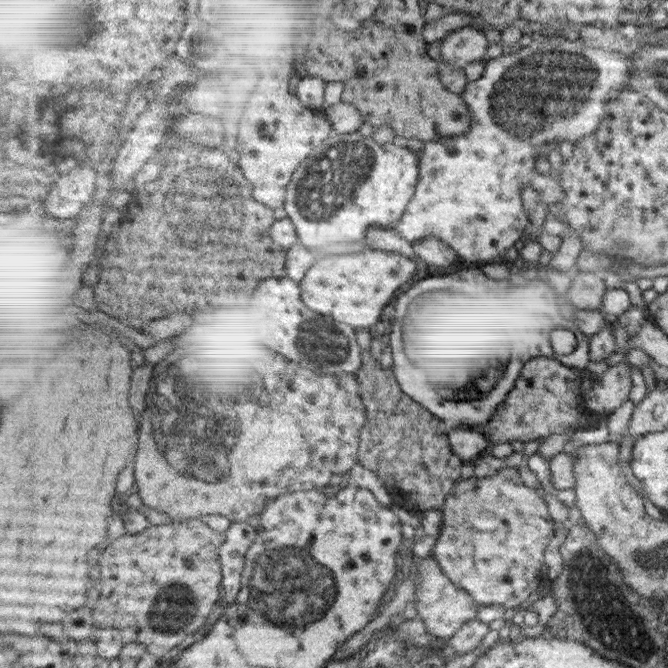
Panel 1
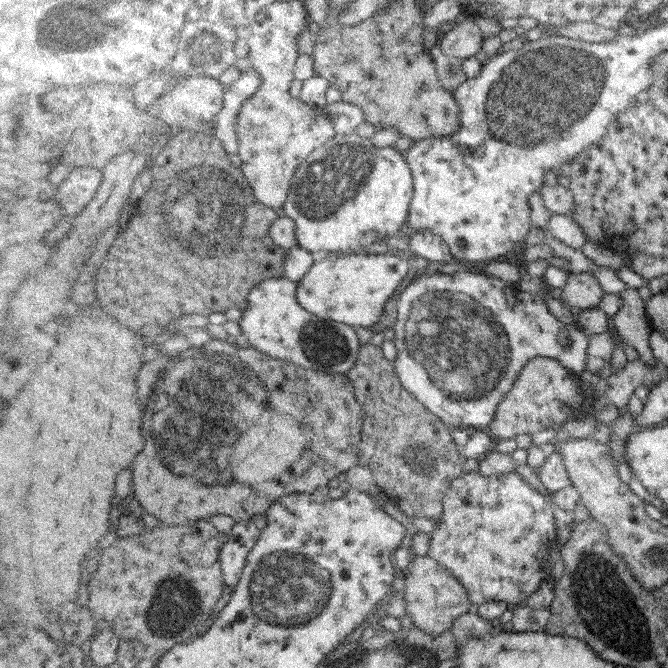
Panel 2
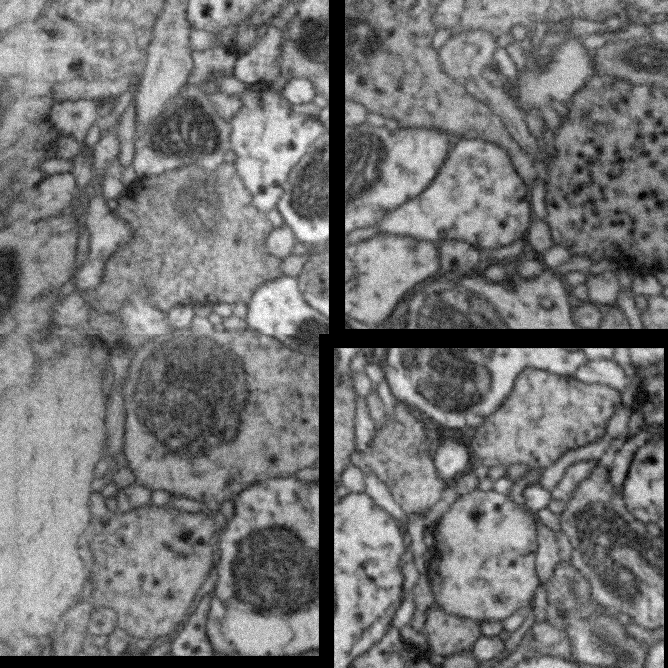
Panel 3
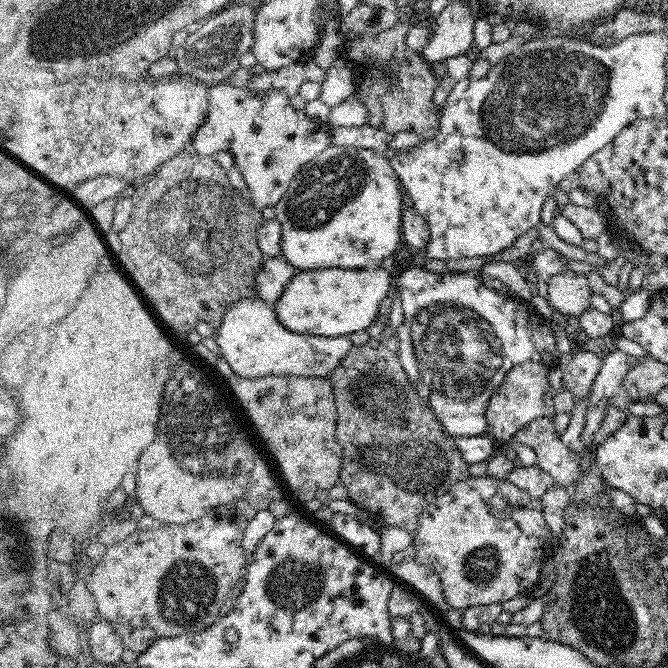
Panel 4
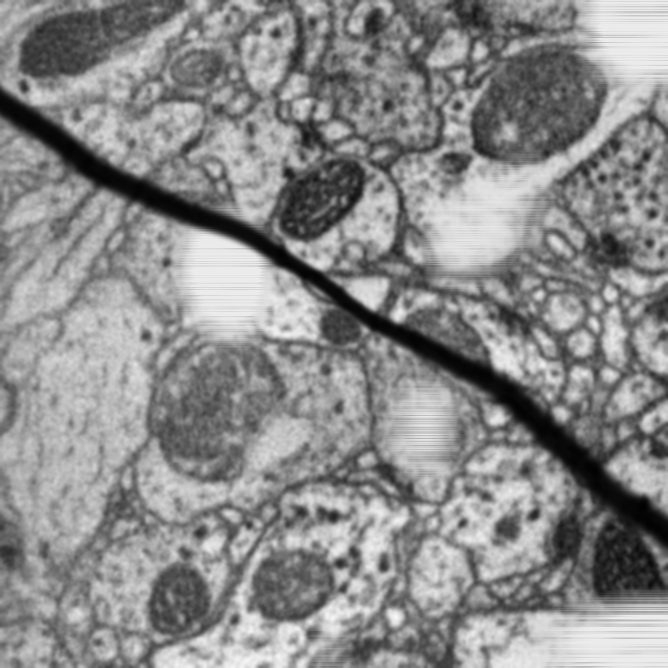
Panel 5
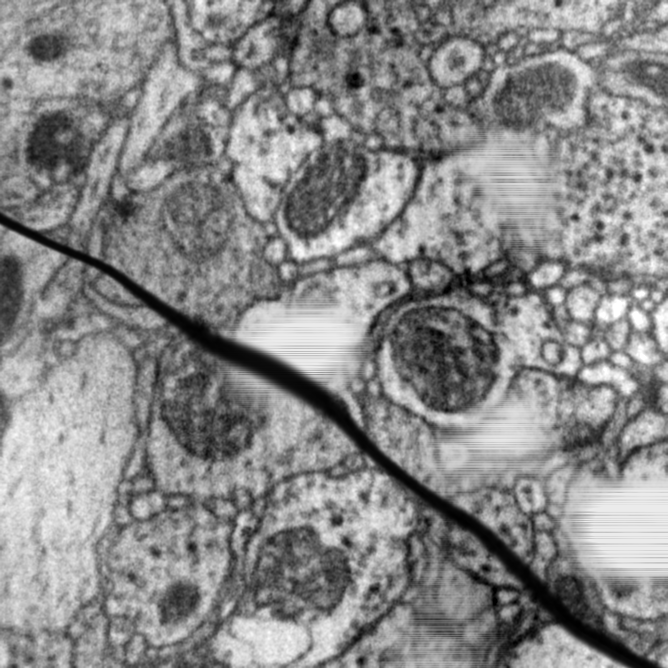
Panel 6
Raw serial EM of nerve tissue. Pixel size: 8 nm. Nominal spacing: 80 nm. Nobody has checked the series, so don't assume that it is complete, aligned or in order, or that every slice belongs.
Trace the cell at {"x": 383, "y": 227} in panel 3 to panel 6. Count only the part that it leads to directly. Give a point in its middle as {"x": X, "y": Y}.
{"x": 458, "y": 214}

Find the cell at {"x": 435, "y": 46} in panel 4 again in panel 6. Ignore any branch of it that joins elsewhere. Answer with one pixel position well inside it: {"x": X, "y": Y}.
{"x": 459, "y": 59}

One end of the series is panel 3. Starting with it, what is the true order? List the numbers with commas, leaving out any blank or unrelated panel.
3, 6, 1, 2, 5, 4

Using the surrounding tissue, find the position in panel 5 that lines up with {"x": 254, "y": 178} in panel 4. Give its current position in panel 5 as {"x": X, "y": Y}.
{"x": 248, "y": 191}

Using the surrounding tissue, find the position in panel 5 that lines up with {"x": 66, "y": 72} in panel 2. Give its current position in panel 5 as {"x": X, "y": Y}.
{"x": 49, "y": 97}

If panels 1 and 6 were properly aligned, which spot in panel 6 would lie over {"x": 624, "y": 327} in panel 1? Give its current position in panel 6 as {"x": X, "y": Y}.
{"x": 616, "y": 338}

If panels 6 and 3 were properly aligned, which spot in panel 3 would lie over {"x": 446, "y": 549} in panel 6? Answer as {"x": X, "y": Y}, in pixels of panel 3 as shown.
{"x": 429, "y": 580}

